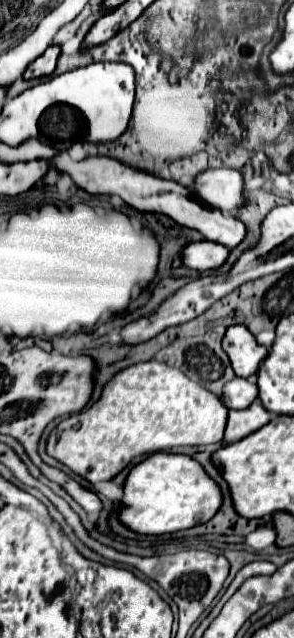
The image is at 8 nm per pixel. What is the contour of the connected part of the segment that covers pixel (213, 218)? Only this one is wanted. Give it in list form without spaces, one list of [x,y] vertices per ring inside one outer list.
[[[61,153],[57,159],[51,159],[51,163],[57,165],[59,171],[73,177],[75,185],[89,191],[89,193],[107,193],[107,195],[119,195],[123,201],[127,201],[131,207],[139,211],[157,211],[165,213],[171,219],[175,219],[179,225],[197,229],[205,239],[221,243],[225,247],[235,247],[245,237],[245,225],[235,219],[233,215],[223,215],[219,209],[203,203],[195,193],[175,181],[167,181],[161,177],[155,177],[151,173],[145,173],[141,169],[129,167],[121,161],[109,159],[109,157],[89,157],[83,161],[73,161],[67,153]]]

